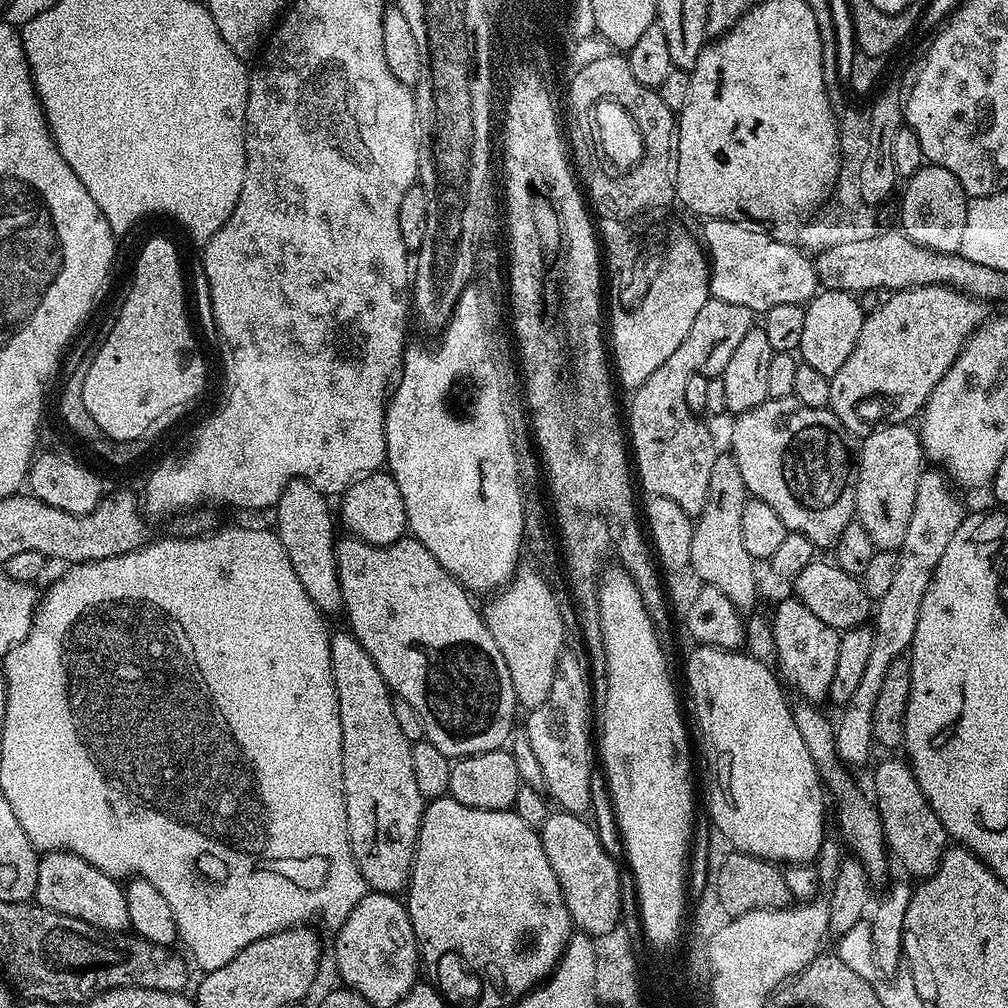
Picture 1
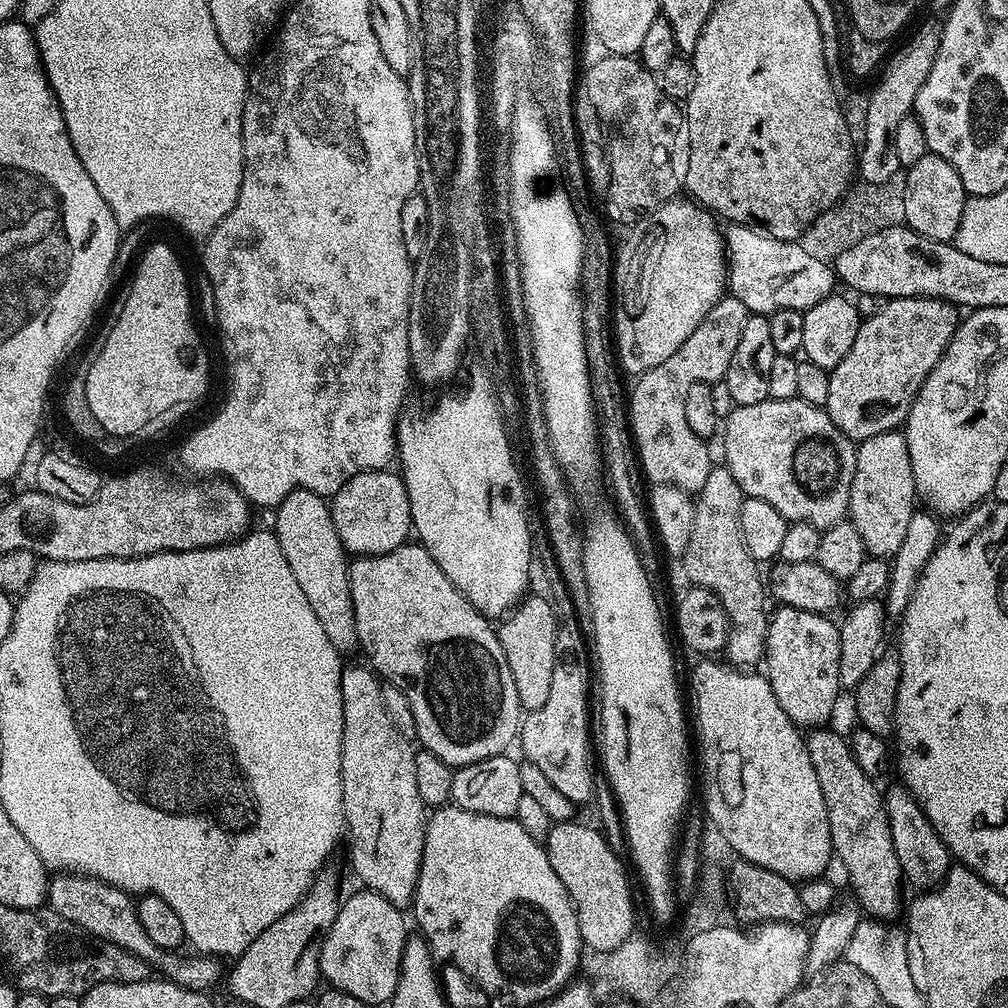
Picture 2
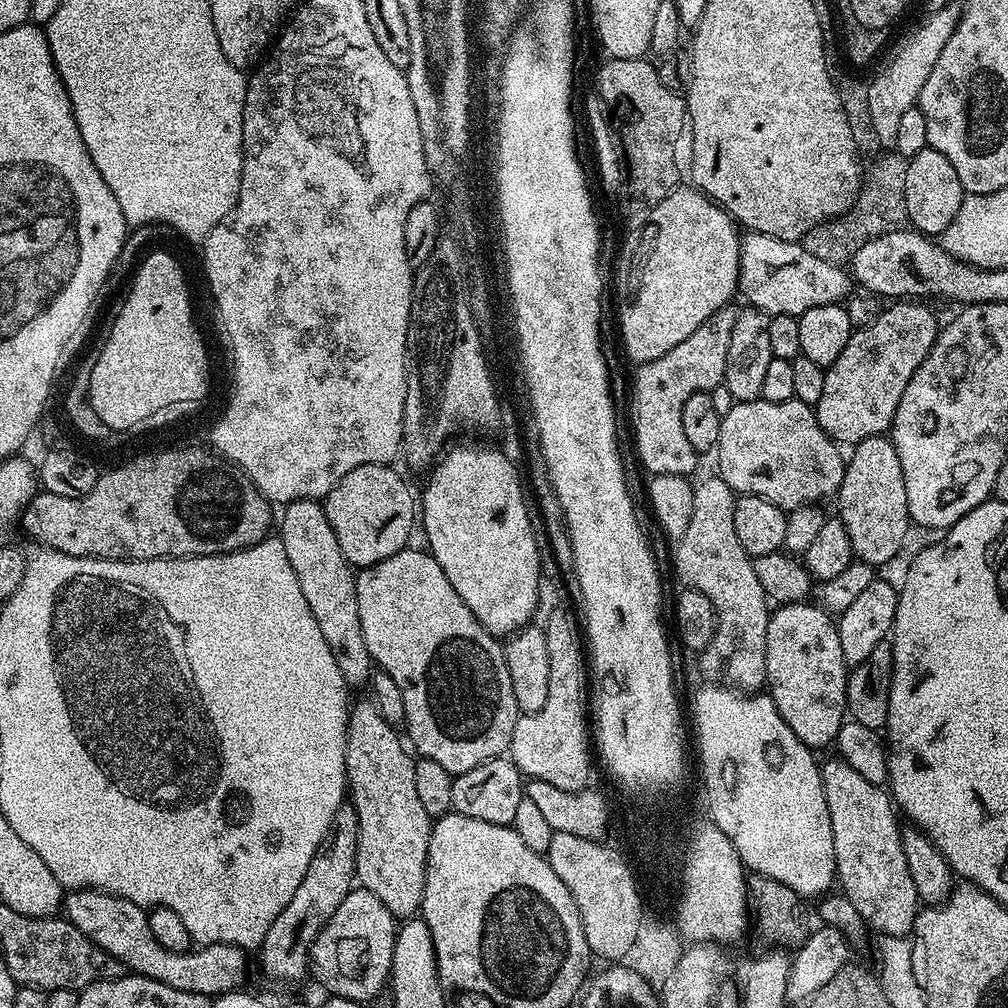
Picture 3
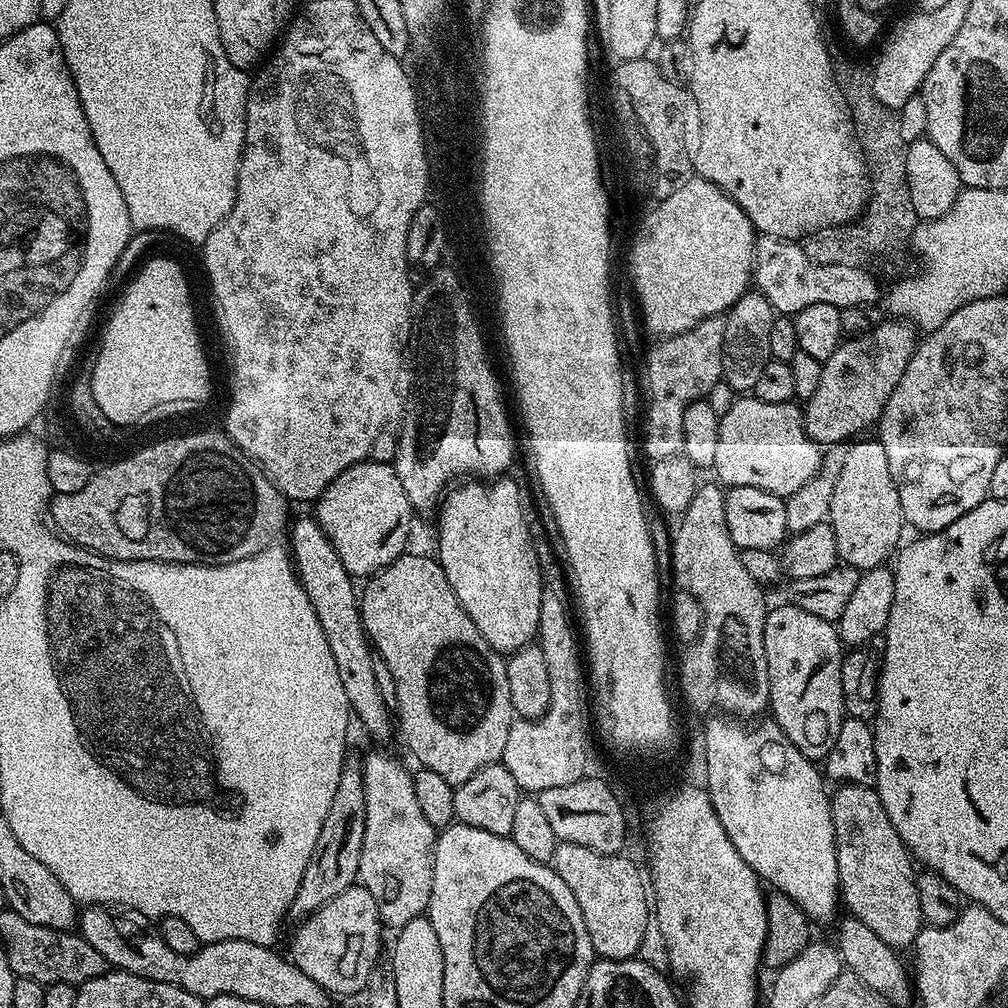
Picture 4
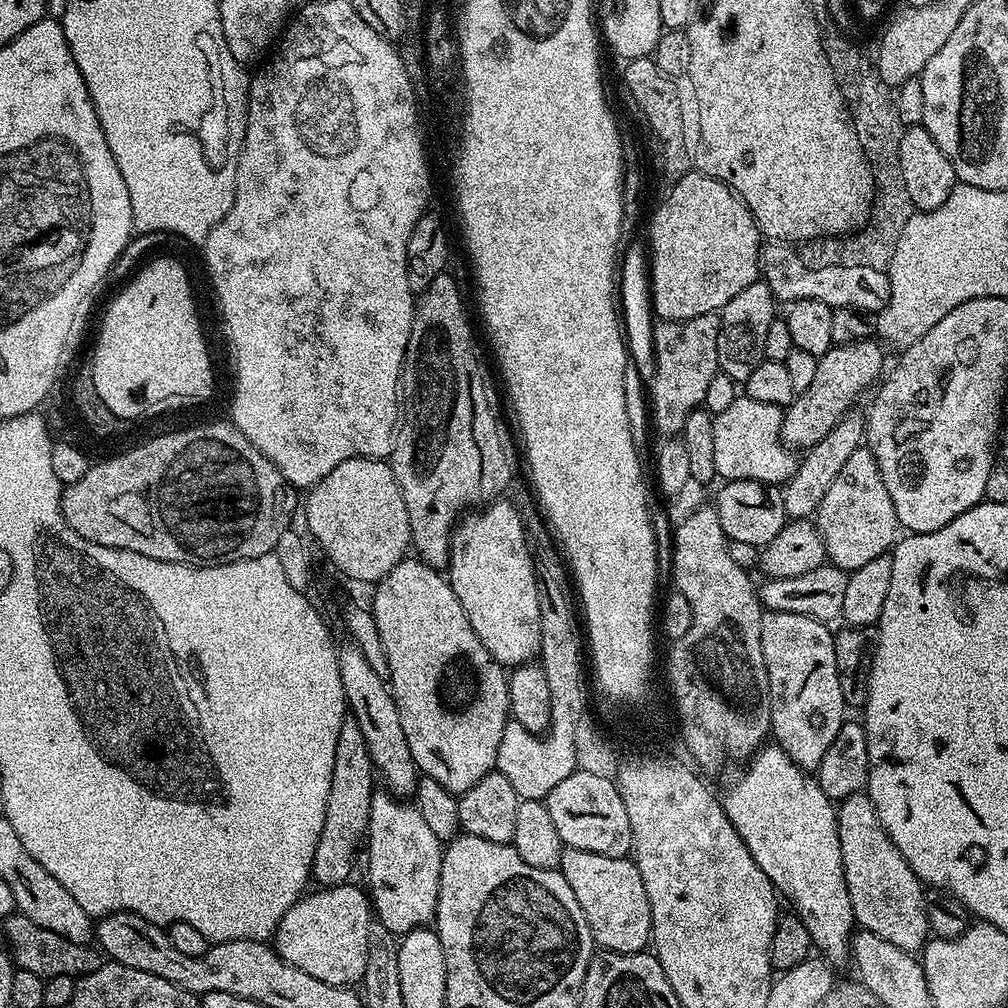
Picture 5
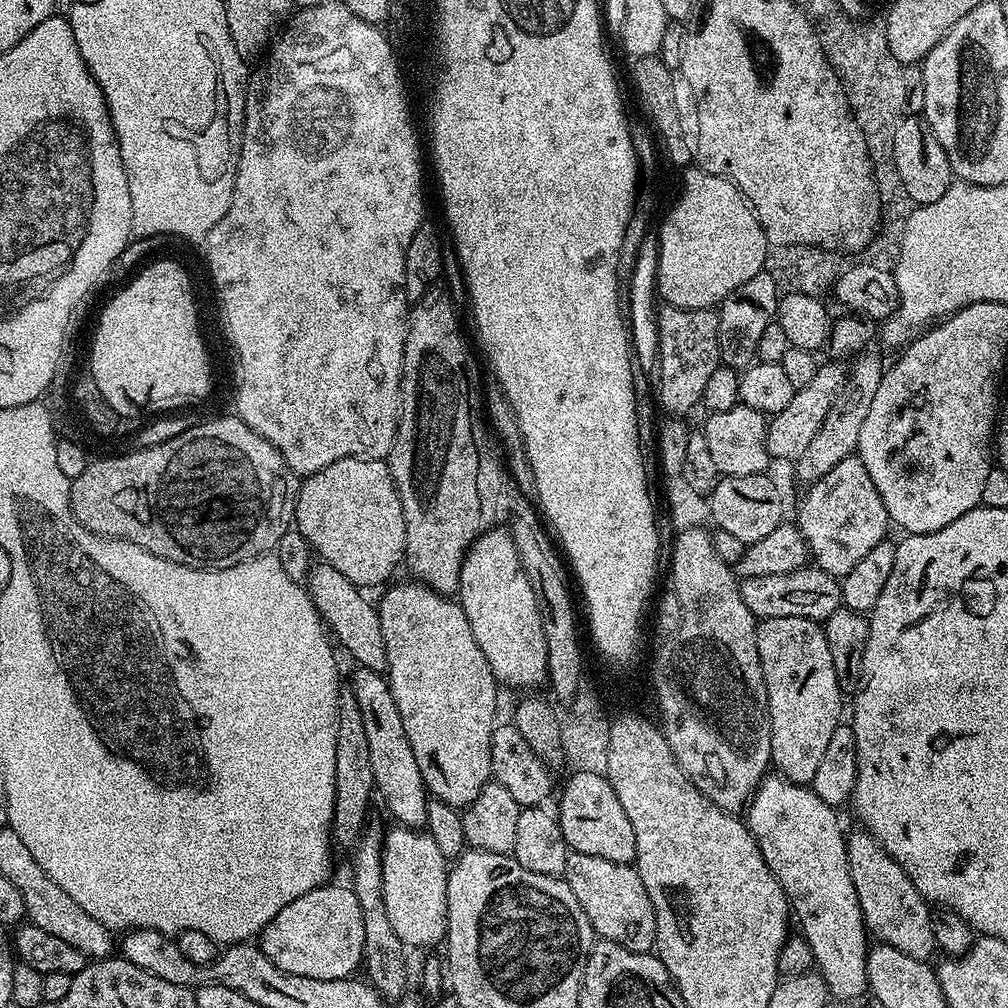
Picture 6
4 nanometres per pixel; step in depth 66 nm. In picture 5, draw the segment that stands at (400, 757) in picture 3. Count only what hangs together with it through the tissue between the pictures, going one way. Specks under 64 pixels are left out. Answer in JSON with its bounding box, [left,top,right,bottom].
[366,790,444,938]

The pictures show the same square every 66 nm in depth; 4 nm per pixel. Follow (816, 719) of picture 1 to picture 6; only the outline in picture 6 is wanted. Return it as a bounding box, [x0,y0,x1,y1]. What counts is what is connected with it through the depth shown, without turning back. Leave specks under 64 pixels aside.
[845,830,935,961]

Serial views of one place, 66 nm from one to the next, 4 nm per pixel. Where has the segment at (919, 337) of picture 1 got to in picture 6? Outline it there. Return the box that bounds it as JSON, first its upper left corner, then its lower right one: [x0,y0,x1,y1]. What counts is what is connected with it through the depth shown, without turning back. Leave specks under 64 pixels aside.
[766,362,846,462]

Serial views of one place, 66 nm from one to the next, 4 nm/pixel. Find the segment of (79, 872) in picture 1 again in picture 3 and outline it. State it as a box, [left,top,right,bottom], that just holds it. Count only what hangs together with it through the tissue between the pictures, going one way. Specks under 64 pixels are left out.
[62,888,248,998]

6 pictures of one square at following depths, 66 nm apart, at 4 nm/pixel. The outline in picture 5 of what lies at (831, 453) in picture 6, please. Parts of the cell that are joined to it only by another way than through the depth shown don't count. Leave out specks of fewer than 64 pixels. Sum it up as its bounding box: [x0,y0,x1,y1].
[783,410,866,520]

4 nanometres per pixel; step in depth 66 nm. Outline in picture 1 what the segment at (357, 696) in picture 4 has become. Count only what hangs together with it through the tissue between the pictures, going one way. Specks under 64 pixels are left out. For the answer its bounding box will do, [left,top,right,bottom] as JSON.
[274,480,342,614]

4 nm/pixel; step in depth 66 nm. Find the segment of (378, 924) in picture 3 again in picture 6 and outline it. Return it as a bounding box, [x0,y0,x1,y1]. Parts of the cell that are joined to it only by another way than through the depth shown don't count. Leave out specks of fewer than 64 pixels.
[258,882,364,980]

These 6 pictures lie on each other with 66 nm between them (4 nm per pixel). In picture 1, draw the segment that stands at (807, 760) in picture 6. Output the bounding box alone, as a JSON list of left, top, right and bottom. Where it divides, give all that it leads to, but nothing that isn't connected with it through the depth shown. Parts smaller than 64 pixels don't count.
[772,599,840,702]

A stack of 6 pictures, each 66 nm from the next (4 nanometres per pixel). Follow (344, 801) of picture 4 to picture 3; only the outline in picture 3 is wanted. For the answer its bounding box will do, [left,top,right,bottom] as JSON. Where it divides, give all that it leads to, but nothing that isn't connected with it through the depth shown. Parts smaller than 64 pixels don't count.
[259,802,358,984]

